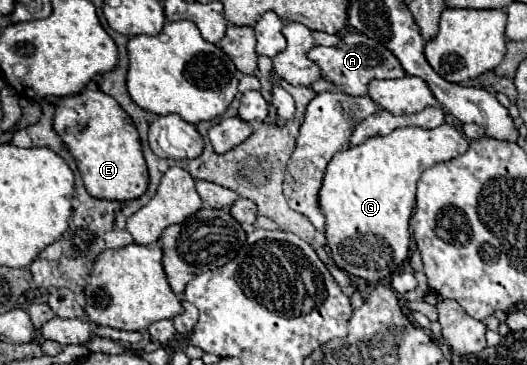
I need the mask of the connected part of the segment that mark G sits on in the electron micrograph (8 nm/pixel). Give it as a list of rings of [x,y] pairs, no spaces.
[[[442,124],[434,130],[424,128],[398,128],[388,136],[374,136],[364,144],[340,150],[332,156],[330,164],[326,166],[326,176],[322,180],[322,188],[318,192],[318,206],[326,218],[326,246],[328,256],[350,276],[358,276],[368,280],[368,274],[386,270],[386,276],[392,274],[406,258],[410,246],[410,230],[408,222],[412,210],[416,206],[416,182],[422,172],[438,162],[452,160],[468,150],[466,136],[456,130],[454,126]]]

